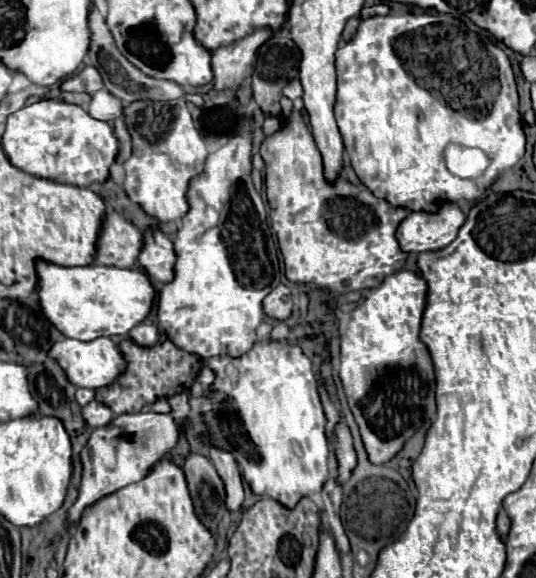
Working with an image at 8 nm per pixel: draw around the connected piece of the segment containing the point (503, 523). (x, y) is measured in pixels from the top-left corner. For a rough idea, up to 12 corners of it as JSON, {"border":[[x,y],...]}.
{"border":[[498,511],[496,531],[506,539],[510,529],[510,519],[506,511]]}

